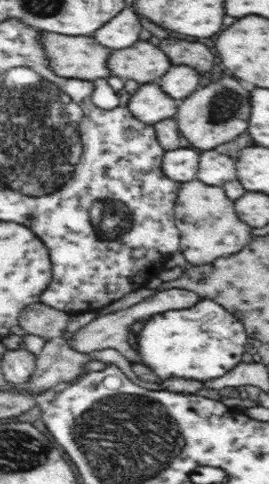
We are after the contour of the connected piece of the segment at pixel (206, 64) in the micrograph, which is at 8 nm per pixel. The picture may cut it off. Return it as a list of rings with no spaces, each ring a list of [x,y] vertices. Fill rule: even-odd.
[[[164,38],[158,44],[168,58],[174,64],[186,64],[196,68],[200,74],[208,72],[214,66],[214,54],[208,46],[200,42],[186,42],[186,40],[176,40],[176,38]]]

